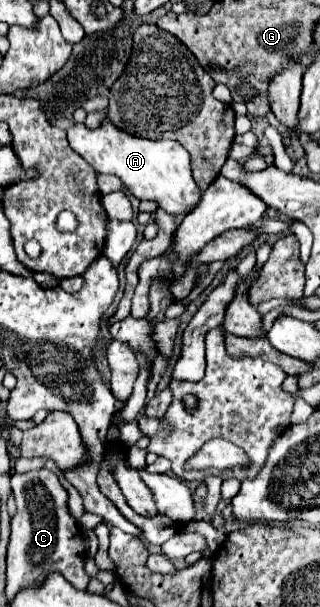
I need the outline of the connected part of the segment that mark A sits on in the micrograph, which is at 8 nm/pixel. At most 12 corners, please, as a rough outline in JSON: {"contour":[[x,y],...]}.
{"contour":[[73,124],[71,148],[169,214],[201,192],[175,140]]}

